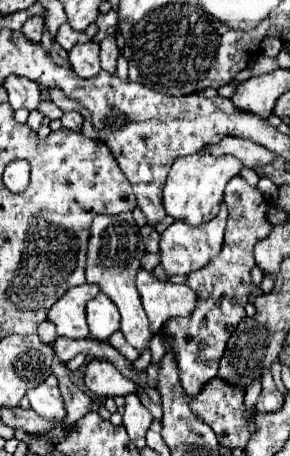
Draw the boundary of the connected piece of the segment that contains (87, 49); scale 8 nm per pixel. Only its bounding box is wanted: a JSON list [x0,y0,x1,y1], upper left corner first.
[68,41,100,77]

